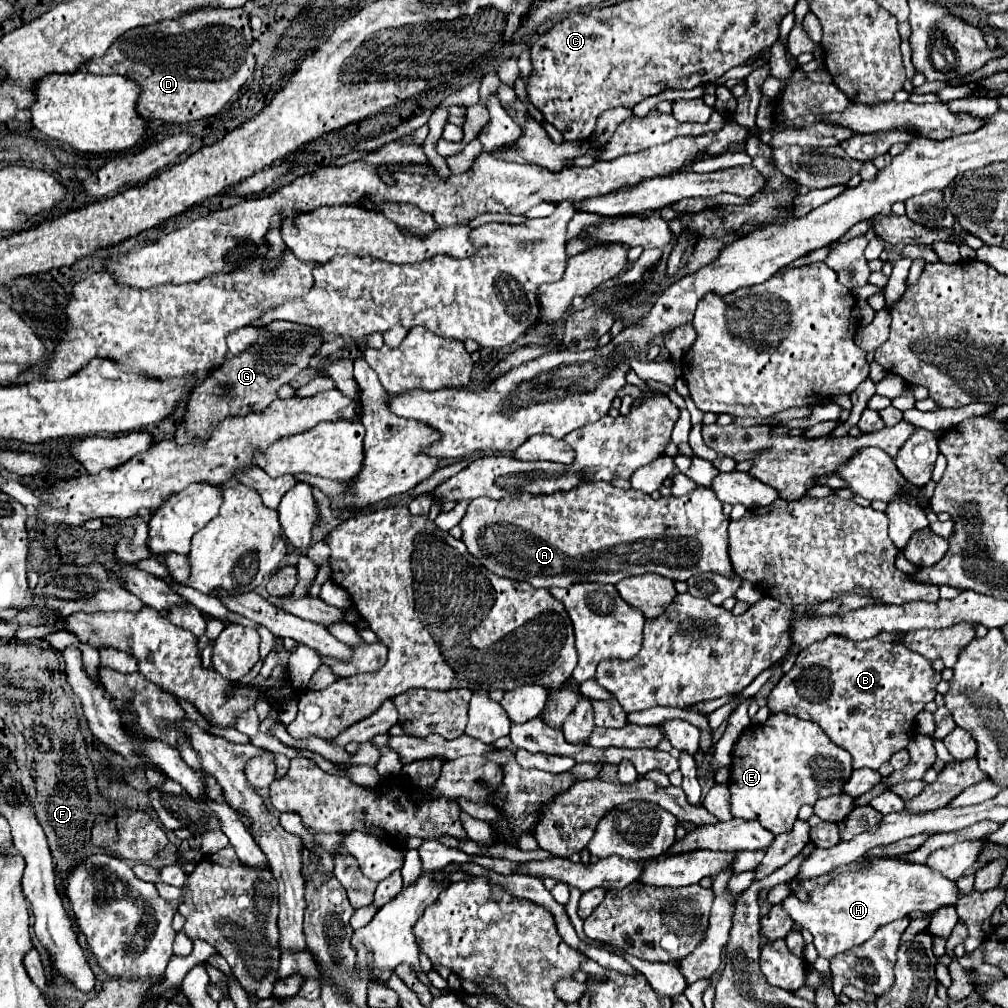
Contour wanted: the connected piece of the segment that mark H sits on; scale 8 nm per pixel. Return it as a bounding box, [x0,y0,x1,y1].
[781,859,957,959]

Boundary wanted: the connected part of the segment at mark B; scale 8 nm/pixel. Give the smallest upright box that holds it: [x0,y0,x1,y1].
[767,633,941,769]

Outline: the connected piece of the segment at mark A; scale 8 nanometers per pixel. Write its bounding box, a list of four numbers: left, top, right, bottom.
[459,481,733,589]

